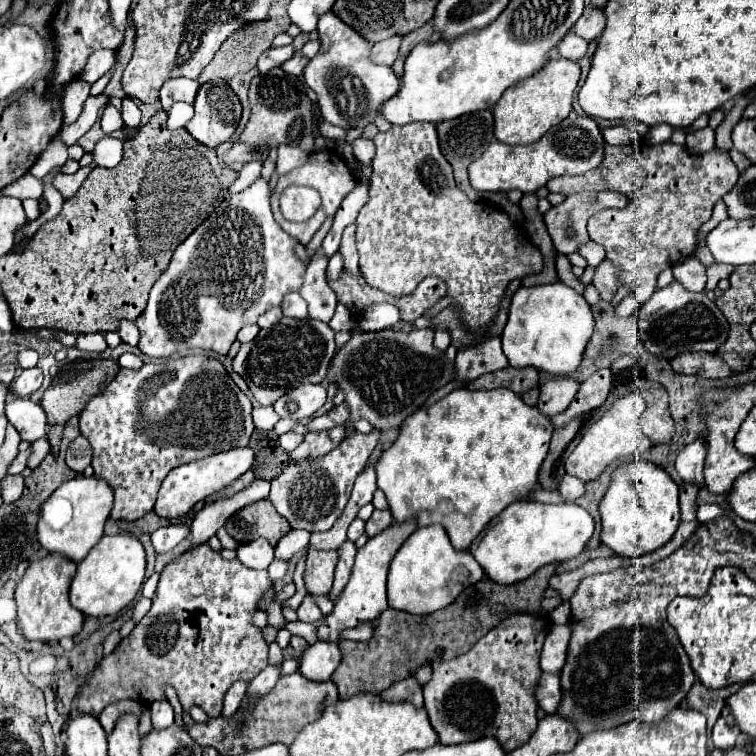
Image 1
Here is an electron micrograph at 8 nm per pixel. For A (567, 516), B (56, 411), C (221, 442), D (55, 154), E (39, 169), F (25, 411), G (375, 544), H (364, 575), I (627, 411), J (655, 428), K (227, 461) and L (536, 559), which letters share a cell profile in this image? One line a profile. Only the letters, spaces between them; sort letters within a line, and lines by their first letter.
A L
B
C
D E
F
G H
I
J
K

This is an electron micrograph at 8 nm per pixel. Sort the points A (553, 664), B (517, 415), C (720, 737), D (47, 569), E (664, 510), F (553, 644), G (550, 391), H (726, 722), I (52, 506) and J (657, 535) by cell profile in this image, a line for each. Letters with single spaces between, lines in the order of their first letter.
A F
B
C H
D
E J
G
I

